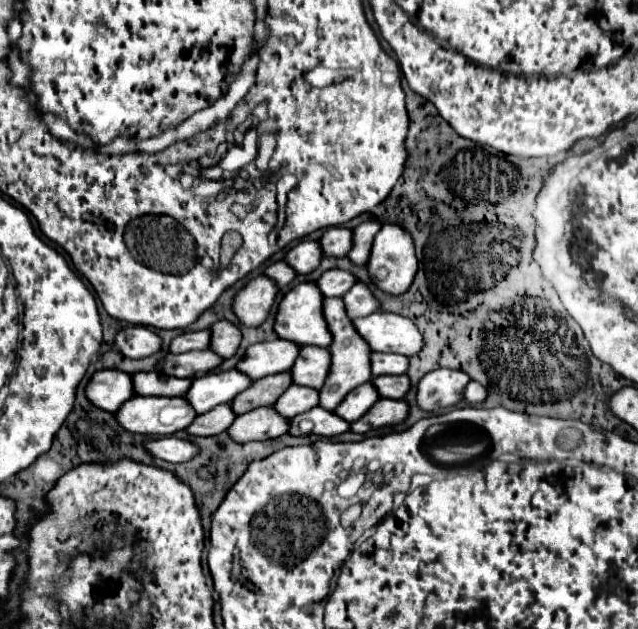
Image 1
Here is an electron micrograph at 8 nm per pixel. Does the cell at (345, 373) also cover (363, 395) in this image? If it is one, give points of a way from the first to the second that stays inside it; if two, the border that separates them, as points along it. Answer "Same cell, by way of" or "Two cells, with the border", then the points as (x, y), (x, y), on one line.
Two cells, with the border (334, 411), (335, 407), (353, 389), (370, 381)

